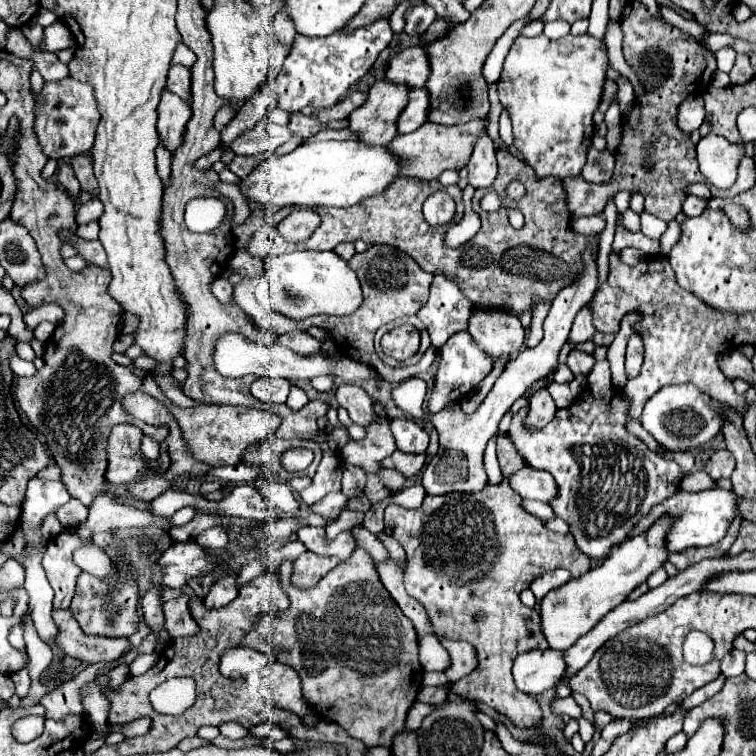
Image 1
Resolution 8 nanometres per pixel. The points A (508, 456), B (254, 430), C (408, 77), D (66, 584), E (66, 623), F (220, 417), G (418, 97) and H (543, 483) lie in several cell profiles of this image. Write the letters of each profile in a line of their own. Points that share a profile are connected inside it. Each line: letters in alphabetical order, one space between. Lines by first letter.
A
B F
C
D
E
G
H

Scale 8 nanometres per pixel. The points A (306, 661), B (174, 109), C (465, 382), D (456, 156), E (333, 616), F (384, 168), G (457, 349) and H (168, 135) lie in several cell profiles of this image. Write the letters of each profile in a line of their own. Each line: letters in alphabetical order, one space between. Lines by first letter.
A E
B H
C G
D
F

